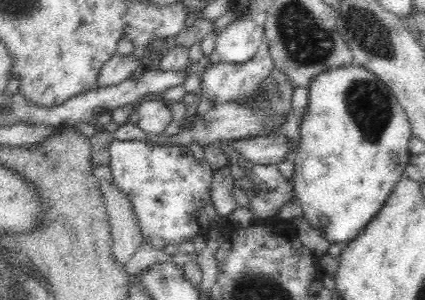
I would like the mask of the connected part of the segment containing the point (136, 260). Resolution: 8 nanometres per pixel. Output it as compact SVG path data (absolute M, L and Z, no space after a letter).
M142 243L135 255L125 264L124 270L127 275L134 278L135 275L141 271L149 270L155 264L167 264L169 262L169 264L179 264L182 267L195 258L195 255L181 255L179 252L171 256L147 243Z

